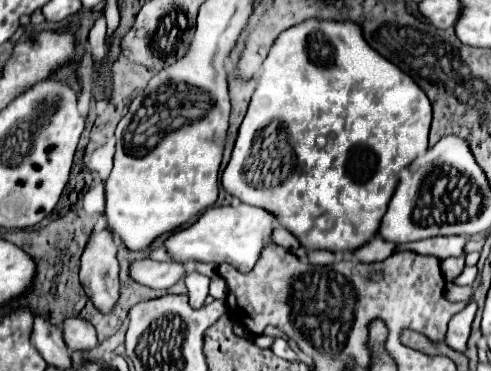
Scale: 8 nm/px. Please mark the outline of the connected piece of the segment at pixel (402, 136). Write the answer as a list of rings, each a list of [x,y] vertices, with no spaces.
[[[304,20],[288,30],[284,30],[276,42],[270,48],[270,54],[266,56],[262,64],[262,74],[258,78],[258,86],[252,94],[246,118],[238,130],[238,138],[232,150],[232,158],[222,174],[222,186],[230,196],[240,198],[246,204],[270,210],[276,214],[280,226],[290,230],[306,248],[316,250],[354,250],[360,248],[364,242],[368,242],[372,236],[376,236],[378,224],[386,212],[386,206],[394,194],[394,188],[398,184],[400,172],[404,166],[410,164],[412,158],[422,156],[428,150],[428,132],[432,122],[432,108],[428,96],[420,92],[420,86],[400,72],[390,60],[384,60],[366,40],[364,32],[356,28],[356,24],[346,22],[326,22],[326,20]]]

